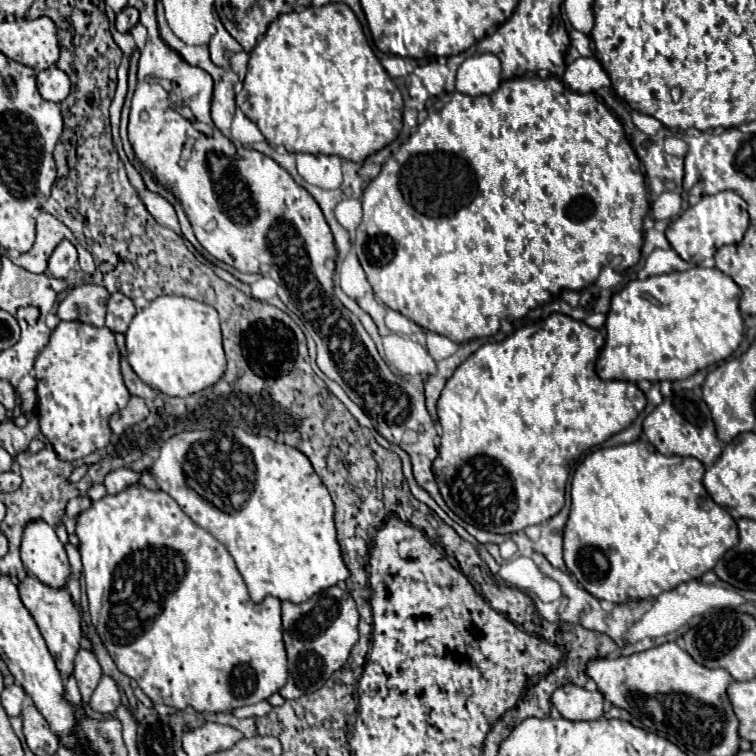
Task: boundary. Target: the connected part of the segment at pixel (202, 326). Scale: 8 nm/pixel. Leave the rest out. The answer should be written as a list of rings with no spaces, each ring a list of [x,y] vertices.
[[[160,295],[150,301],[148,307],[138,311],[130,321],[130,327],[125,333],[126,353],[128,363],[134,373],[152,389],[162,391],[172,397],[188,397],[192,393],[200,393],[206,387],[220,381],[226,371],[226,357],[222,349],[222,333],[218,311],[206,303],[182,297],[182,295]]]

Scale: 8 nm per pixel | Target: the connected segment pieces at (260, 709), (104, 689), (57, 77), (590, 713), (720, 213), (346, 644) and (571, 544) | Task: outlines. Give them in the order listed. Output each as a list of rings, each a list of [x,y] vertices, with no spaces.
[[[260,701],[256,705],[248,705],[248,707],[238,707],[232,711],[232,715],[236,717],[264,717],[270,713],[270,703],[268,701]]]
[[[104,675],[98,683],[98,687],[94,689],[92,693],[92,699],[90,699],[90,707],[98,713],[104,713],[104,715],[112,715],[116,711],[116,707],[120,705],[120,691],[116,687],[116,681],[108,675]]]
[[[56,65],[44,69],[38,73],[38,91],[44,99],[52,103],[62,103],[70,93],[70,81],[64,71],[60,71]]]
[[[562,685],[552,695],[552,705],[570,721],[592,721],[604,715],[604,697],[600,691],[586,691],[578,685]]]
[[[720,191],[716,195],[704,195],[698,205],[688,207],[680,217],[676,217],[668,229],[666,237],[672,245],[672,249],[688,263],[712,268],[715,266],[714,255],[722,245],[740,243],[748,229],[748,211],[746,201],[732,193],[732,191]]]
[[[334,585],[304,603],[284,601],[282,621],[288,653],[288,683],[278,693],[284,699],[298,699],[320,689],[326,679],[346,663],[350,649],[358,641],[358,611],[352,597]]]
[[[634,441],[628,445],[618,445],[618,447],[606,447],[606,449],[596,449],[592,451],[576,469],[574,477],[572,477],[572,509],[570,509],[570,517],[568,523],[564,527],[564,561],[568,571],[578,579],[578,583],[592,593],[596,599],[606,599],[612,603],[624,603],[630,597],[636,599],[648,599],[648,597],[658,597],[664,591],[674,589],[676,585],[684,583],[684,581],[692,581],[692,579],[700,579],[706,571],[712,571],[714,565],[718,563],[718,559],[732,549],[738,543],[738,527],[736,521],[730,517],[728,511],[724,511],[720,505],[716,505],[712,501],[712,497],[708,495],[708,491],[702,485],[702,477],[704,477],[704,465],[694,459],[694,457],[678,457],[678,455],[662,455],[658,453],[652,445],[642,443],[642,441]]]

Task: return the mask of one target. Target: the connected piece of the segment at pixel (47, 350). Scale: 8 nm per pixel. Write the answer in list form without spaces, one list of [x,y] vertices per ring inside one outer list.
[[[60,321],[36,363],[36,393],[40,431],[62,461],[82,459],[110,443],[108,421],[126,407],[130,393],[120,373],[120,351],[108,327]]]

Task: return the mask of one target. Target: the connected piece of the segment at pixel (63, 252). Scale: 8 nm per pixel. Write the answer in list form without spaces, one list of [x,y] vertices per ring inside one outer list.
[[[62,241],[50,255],[46,273],[52,277],[58,277],[58,279],[66,279],[70,275],[70,271],[76,267],[76,263],[78,263],[76,247],[70,241]]]

